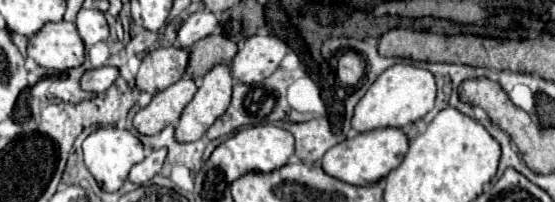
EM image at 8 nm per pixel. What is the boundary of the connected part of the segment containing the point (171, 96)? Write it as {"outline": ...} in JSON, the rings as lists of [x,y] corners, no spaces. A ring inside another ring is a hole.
{"outline":[[[181,78],[167,90],[153,96],[149,106],[139,110],[133,118],[133,126],[139,134],[153,136],[161,132],[165,126],[177,126],[183,108],[195,96],[197,86],[191,78]]]}

